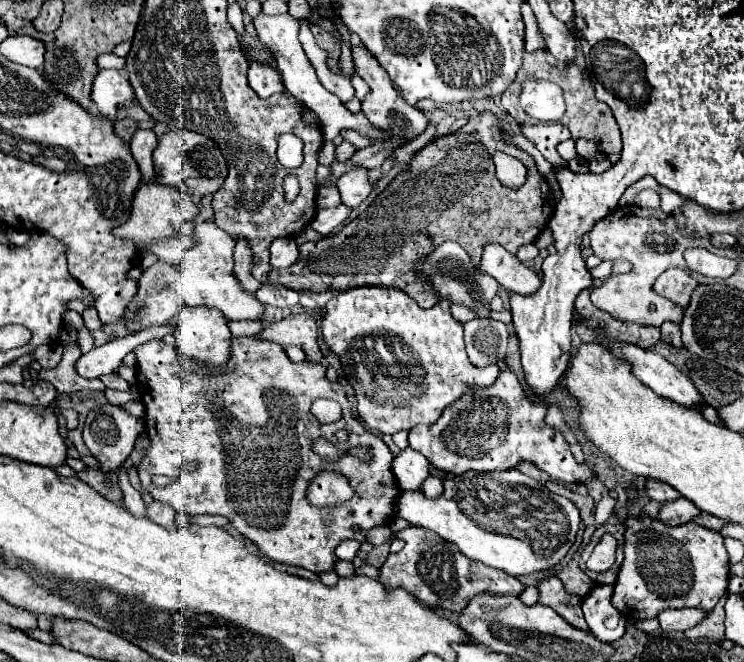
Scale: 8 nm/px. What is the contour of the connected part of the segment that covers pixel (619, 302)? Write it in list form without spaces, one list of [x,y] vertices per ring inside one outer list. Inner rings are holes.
[[[636,205],[618,207],[616,212],[600,220],[590,230],[590,246],[602,260],[622,258],[632,262],[632,270],[628,274],[611,275],[601,286],[592,290],[592,302],[596,308],[622,322],[634,322],[640,326],[662,326],[664,322],[680,324],[682,308],[652,292],[654,280],[668,268],[687,270],[682,254],[686,248],[692,248],[692,240],[684,240],[680,236],[670,214],[664,214],[661,208],[644,209]]]

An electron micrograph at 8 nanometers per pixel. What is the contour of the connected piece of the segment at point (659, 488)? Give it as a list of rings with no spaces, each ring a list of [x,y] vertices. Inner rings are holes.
[[[648,480],[646,482],[646,492],[652,500],[662,502],[662,504],[668,504],[668,502],[680,498],[680,494],[672,486],[668,486],[664,482],[658,482],[658,480]]]

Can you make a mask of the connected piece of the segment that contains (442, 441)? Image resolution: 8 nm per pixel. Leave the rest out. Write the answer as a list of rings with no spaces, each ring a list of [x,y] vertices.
[[[508,368],[498,374],[496,382],[488,388],[468,392],[442,412],[436,424],[416,426],[408,434],[408,446],[430,460],[436,470],[460,476],[462,472],[494,472],[514,468],[518,462],[528,460],[544,470],[558,482],[586,482],[590,466],[578,464],[560,432],[544,424],[546,406],[534,396],[526,396],[522,384]]]

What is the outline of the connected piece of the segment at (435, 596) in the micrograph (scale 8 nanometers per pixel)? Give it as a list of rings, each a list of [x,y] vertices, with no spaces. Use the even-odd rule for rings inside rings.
[[[412,526],[402,532],[396,532],[396,536],[402,538],[406,546],[400,552],[390,554],[380,568],[380,582],[388,592],[392,592],[394,588],[402,588],[412,596],[416,596],[426,606],[436,606],[450,612],[462,612],[472,600],[472,596],[478,594],[520,596],[524,590],[524,584],[518,578],[512,578],[482,562],[466,558],[454,544],[440,540],[440,536],[436,536],[430,530]]]

